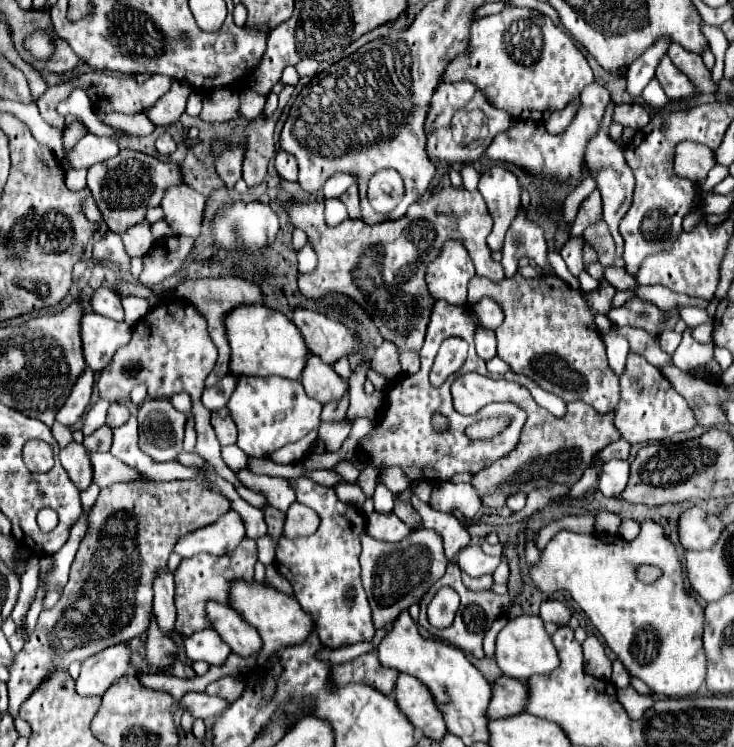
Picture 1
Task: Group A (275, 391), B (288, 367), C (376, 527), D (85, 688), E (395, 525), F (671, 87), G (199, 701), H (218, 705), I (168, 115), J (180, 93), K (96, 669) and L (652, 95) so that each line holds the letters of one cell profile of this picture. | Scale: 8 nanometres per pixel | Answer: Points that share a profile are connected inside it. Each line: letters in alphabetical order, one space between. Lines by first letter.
A
B
C E
D K
F
G H
I J
L

